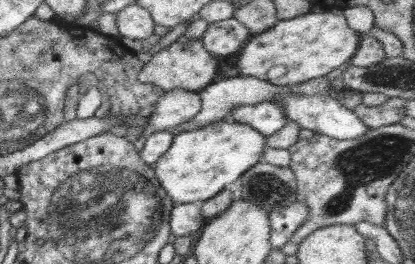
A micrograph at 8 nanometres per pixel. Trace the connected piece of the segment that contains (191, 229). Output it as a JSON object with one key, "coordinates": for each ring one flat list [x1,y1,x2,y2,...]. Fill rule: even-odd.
{"coordinates":[[200,203,175,204,171,211,171,232,173,238,177,236,197,236,208,219,201,216]]}

